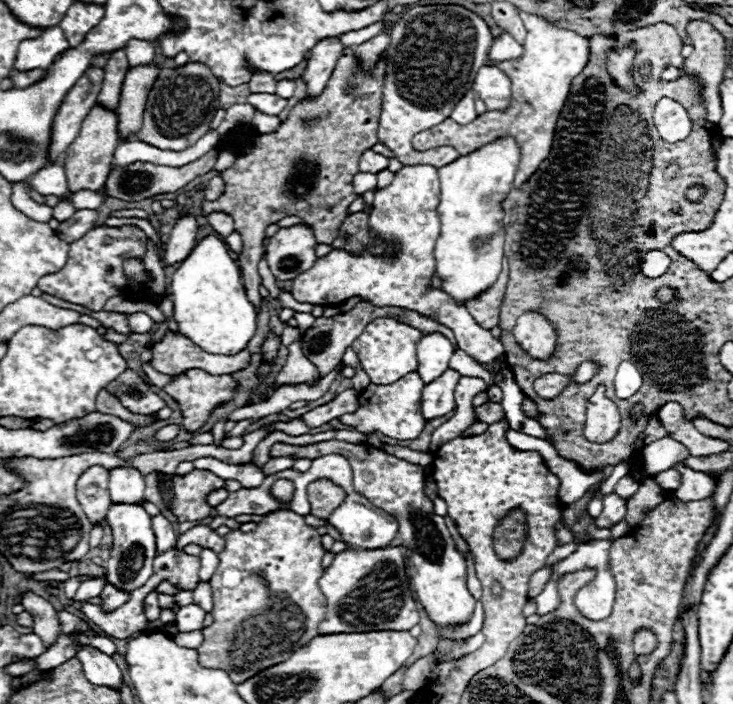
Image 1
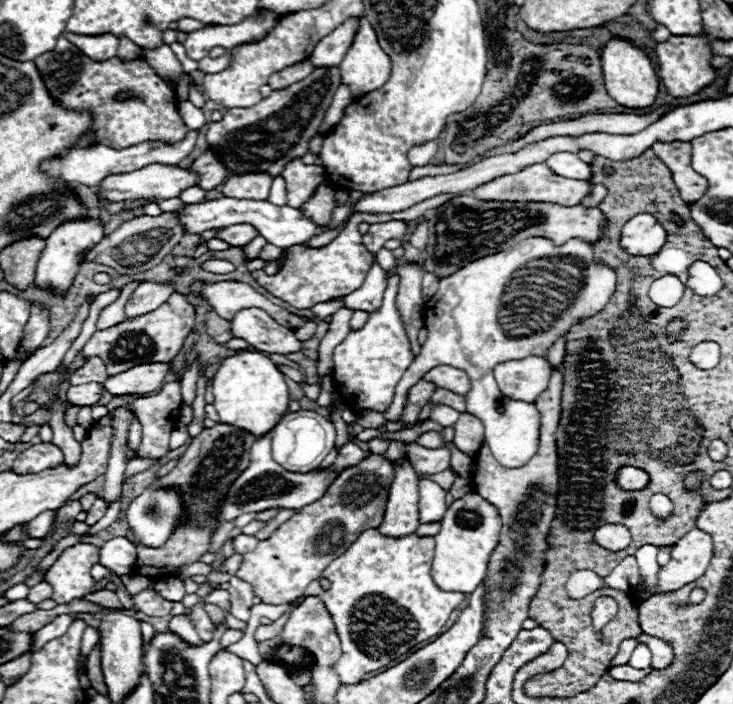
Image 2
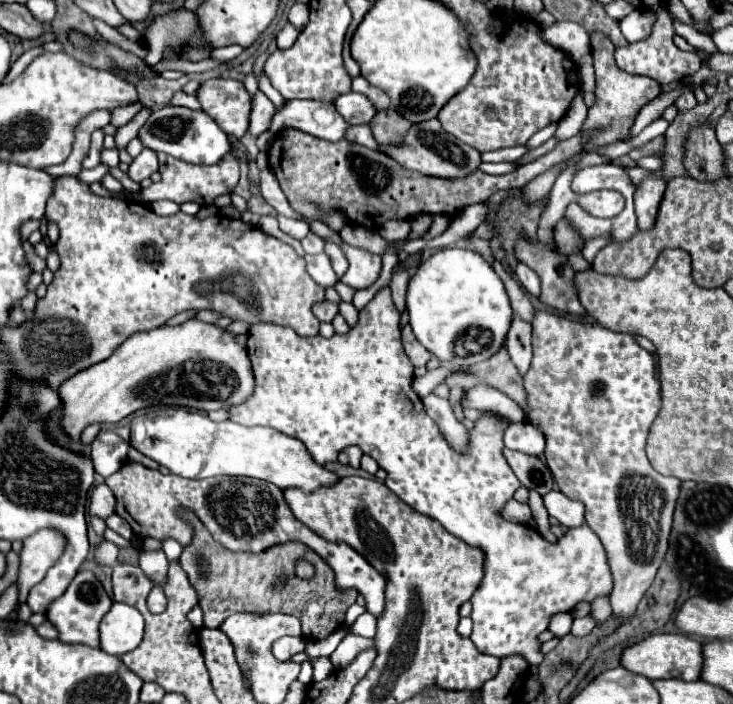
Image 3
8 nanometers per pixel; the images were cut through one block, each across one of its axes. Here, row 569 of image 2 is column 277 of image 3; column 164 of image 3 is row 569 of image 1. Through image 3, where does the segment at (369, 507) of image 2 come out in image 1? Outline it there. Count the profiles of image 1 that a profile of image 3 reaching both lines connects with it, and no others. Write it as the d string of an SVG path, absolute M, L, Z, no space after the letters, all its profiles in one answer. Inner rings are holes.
M278 508L278 510L272 510L270 514L264 514L264 520L258 522L258 524L256 524L256 530L252 530L252 532L230 530L230 532L224 536L224 540L226 540L226 548L218 554L220 564L218 564L218 568L216 568L212 580L210 580L212 598L214 598L214 610L212 610L214 624L202 630L202 632L204 632L204 644L198 648L198 654L200 654L200 664L202 664L202 666L206 666L206 668L222 668L222 670L226 670L226 672L230 674L230 678L232 678L236 684L240 684L240 682L248 680L250 676L254 676L256 672L260 672L260 670L264 670L264 668L270 668L270 666L274 666L274 664L280 664L280 662L288 660L294 650L302 648L306 642L310 642L314 636L318 636L318 622L322 622L324 616L326 616L326 598L324 598L324 594L322 594L320 588L318 588L318 580L320 580L320 576L324 574L320 562L322 562L322 556L324 556L326 550L322 548L320 534L316 532L316 528L308 526L308 524L304 522L304 516L294 514L294 512L286 510L286 508Z

